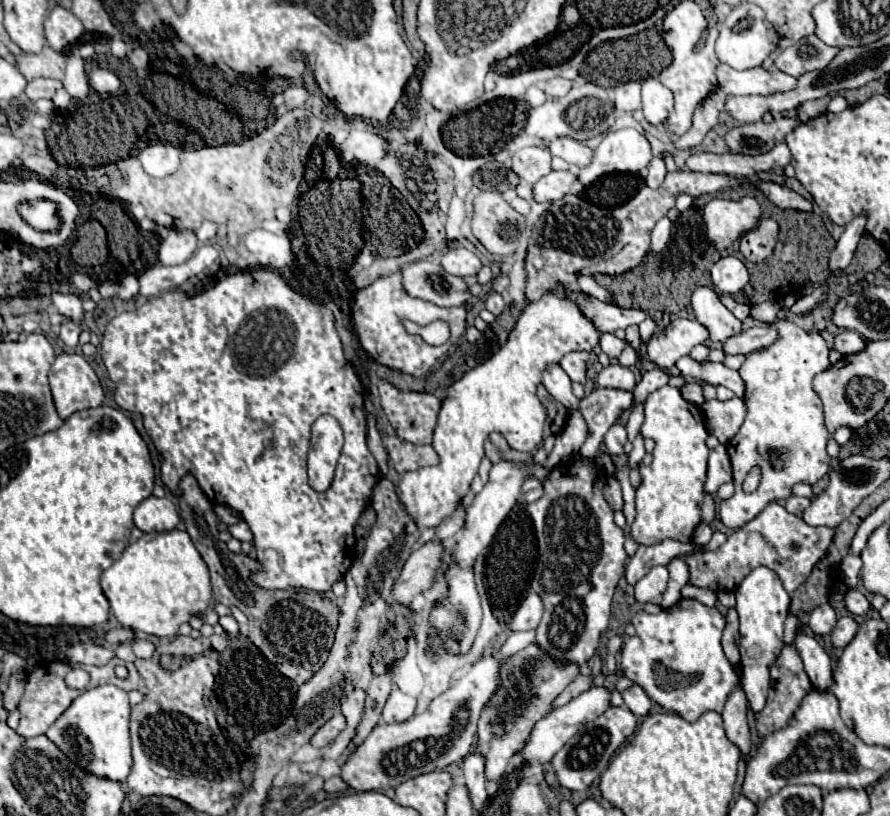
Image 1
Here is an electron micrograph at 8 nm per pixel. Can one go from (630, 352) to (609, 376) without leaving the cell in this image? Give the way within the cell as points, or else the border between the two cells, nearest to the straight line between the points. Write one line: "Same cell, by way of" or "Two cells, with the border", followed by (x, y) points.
Two cells, with the border (616, 361), (622, 366), (626, 366), (626, 368), (635, 368)

